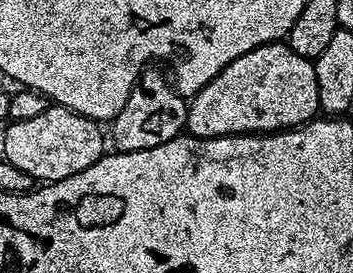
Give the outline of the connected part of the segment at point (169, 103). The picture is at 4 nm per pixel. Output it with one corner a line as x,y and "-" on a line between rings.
160,68
145,69
126,104
122,104
122,112
118,112
118,116
110,123
110,142
116,145
113,147
117,151
142,152
142,148
158,148
158,144
166,144
166,140
181,137
188,125
188,102
176,91
163,69
152,69

